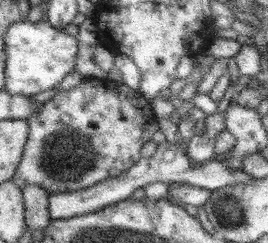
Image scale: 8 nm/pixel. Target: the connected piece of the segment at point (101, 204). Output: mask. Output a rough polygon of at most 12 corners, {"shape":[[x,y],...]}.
{"shape":[[181,143],[94,186],[49,194],[51,219],[100,211],[152,182],[208,191],[250,183],[221,160],[194,163]]}

